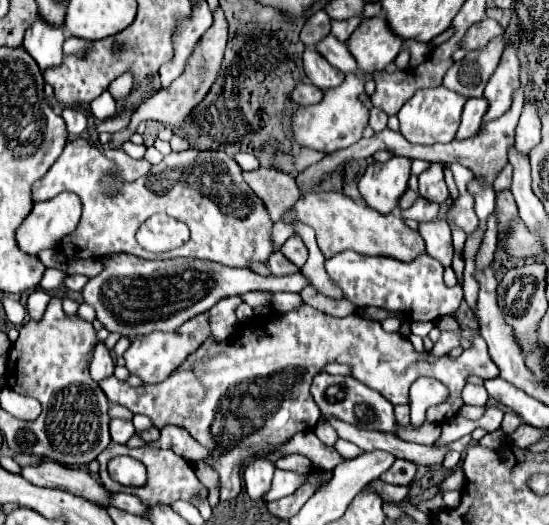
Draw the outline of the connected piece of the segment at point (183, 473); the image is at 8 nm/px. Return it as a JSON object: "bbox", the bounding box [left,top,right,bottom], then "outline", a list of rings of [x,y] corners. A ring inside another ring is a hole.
{"bbox":[97,442,207,508],"outline":[[[111,442],[111,444],[97,456],[97,460],[99,460],[99,464],[101,464],[99,476],[101,476],[103,486],[107,486],[111,492],[137,494],[149,508],[155,506],[155,504],[171,504],[171,502],[175,502],[175,500],[191,500],[191,498],[193,498],[195,494],[199,494],[199,492],[201,492],[203,496],[207,496],[207,488],[197,480],[191,462],[183,460],[183,458],[177,456],[173,450],[161,450],[161,448],[153,448],[153,446],[129,448],[127,444]],[[121,454],[131,456],[131,458],[135,458],[135,460],[139,460],[139,462],[145,464],[145,468],[147,468],[147,484],[145,484],[145,486],[141,486],[141,488],[137,488],[137,486],[123,486],[123,484],[119,484],[119,482],[115,482],[115,480],[109,478],[109,474],[107,474],[107,464],[109,464],[111,458],[121,456]]]}

